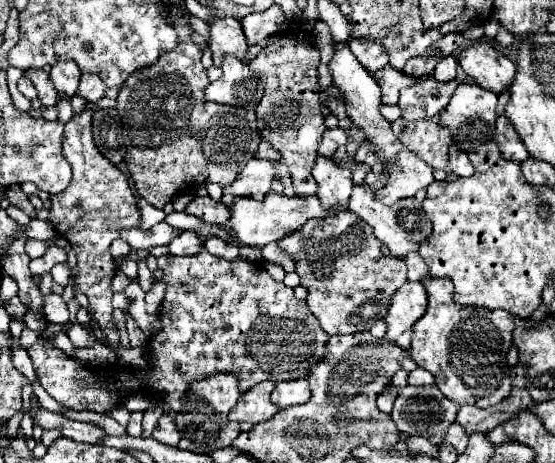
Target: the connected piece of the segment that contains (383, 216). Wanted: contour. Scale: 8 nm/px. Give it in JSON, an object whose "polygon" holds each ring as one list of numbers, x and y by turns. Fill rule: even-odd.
{"polygon":[[367,184,353,186,353,194,349,198,349,210,373,228,375,238,379,238,393,256,405,258,407,252,417,250,419,242,431,234,431,222,427,220,421,204,415,198,411,198,411,208,393,208,393,206,385,206,379,200,375,200,375,194,377,190]]}

